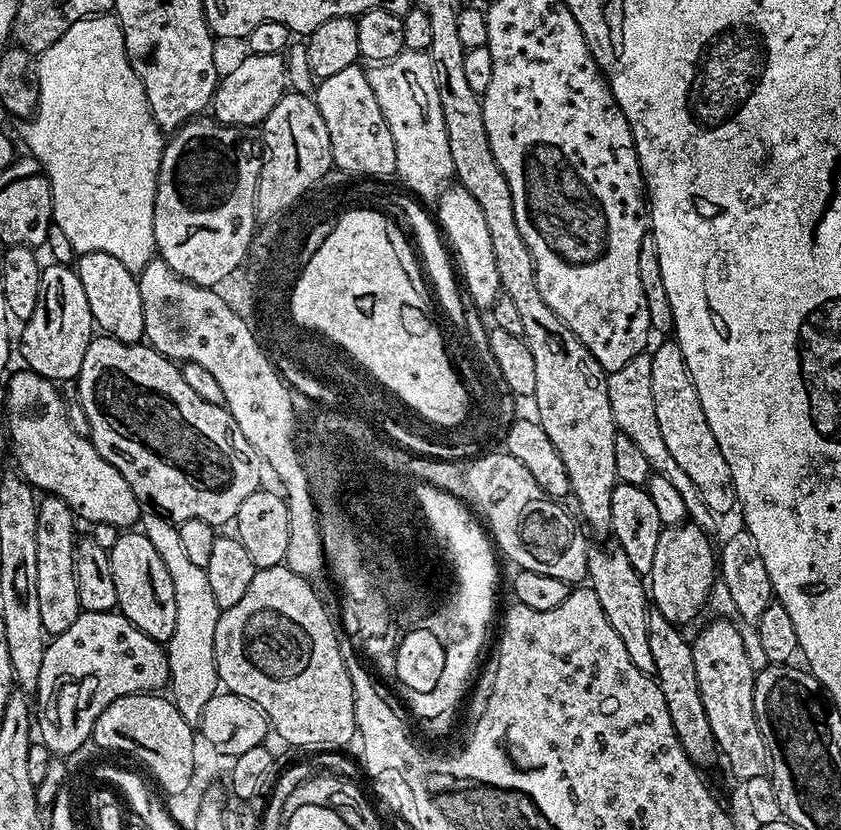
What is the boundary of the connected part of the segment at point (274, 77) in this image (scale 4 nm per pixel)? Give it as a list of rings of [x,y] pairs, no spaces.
[[[250,54],[235,71],[219,77],[216,93],[212,95],[210,112],[218,124],[251,129],[252,124],[263,125],[264,119],[270,110],[274,110],[274,106],[278,106],[287,88],[288,66],[283,55]]]

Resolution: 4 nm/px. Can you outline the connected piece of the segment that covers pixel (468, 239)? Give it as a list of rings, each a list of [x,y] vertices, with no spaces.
[[[459,186],[445,187],[438,197],[438,203],[440,205],[437,206],[434,216],[438,221],[439,231],[458,265],[458,276],[466,289],[467,299],[480,310],[491,309],[492,303],[502,295],[502,289],[498,266],[494,266],[494,245],[490,242],[490,229],[486,227],[482,206],[478,206],[478,202],[470,198],[467,190]]]

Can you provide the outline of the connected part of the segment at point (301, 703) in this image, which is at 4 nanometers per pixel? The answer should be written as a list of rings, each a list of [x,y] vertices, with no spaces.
[[[283,564],[256,571],[254,574],[254,582],[250,582],[250,587],[246,589],[246,595],[234,606],[230,606],[221,611],[220,621],[214,630],[216,673],[220,675],[220,684],[223,685],[227,691],[238,694],[250,702],[254,702],[254,706],[258,706],[268,715],[271,731],[275,733],[275,735],[277,732],[286,743],[293,744],[296,748],[344,748],[351,740],[353,743],[353,741],[357,739],[352,683],[350,682],[350,674],[346,670],[344,659],[340,653],[341,637],[338,635],[337,625],[334,623],[334,620],[334,625],[332,625],[332,620],[328,617],[328,612],[324,609],[324,604],[320,601],[319,594],[312,588],[315,587],[313,587],[309,581],[298,574],[294,574],[294,570],[285,568]]]

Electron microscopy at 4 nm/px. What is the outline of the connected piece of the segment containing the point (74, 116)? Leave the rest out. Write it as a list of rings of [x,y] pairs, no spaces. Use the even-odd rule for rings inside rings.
[[[105,14],[103,16],[87,16],[84,20],[74,22],[74,26],[70,26],[70,30],[66,30],[66,34],[62,34],[62,38],[58,38],[58,42],[54,42],[54,46],[39,53],[35,73],[36,80],[40,83],[40,97],[36,103],[34,115],[27,121],[29,124],[28,129],[24,132],[24,140],[28,143],[27,151],[39,160],[40,167],[52,187],[52,219],[55,227],[58,232],[60,228],[61,234],[68,239],[69,246],[76,251],[76,254],[86,252],[110,254],[114,258],[118,258],[118,262],[122,262],[122,266],[126,266],[126,270],[138,274],[157,255],[154,242],[154,194],[166,136],[154,122],[142,82],[134,74],[132,63],[128,60],[120,21],[116,19],[115,15]]]

